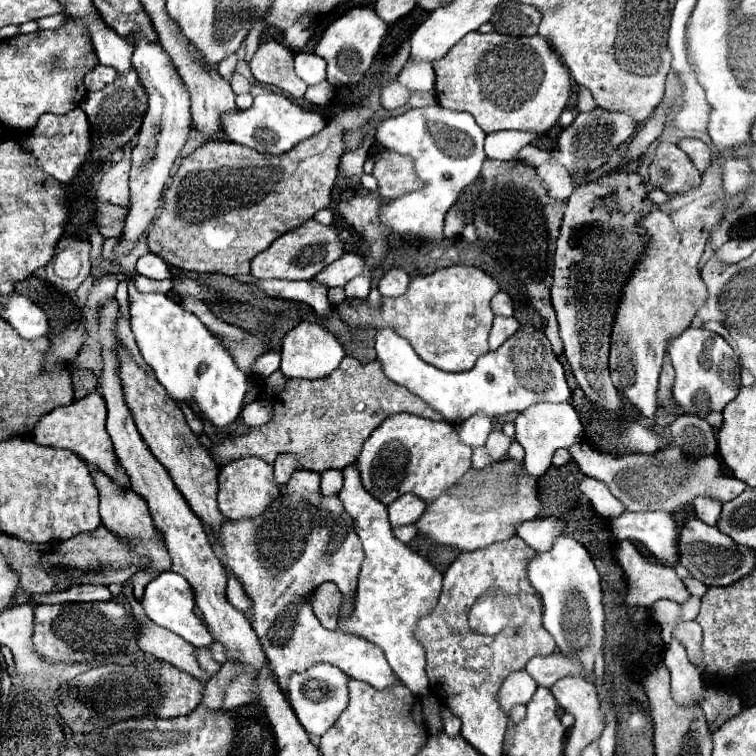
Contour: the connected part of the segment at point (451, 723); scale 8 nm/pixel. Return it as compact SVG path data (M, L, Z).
M442 706L442 720L444 720L444 732L448 736L458 736L460 734L460 720L448 714L448 710Z

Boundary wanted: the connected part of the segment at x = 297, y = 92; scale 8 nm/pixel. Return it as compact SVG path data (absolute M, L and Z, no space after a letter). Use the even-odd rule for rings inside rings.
M276 40L264 42L256 50L250 68L258 82L276 86L282 92L288 92L292 98L302 98L308 90L308 84L296 76L294 52Z

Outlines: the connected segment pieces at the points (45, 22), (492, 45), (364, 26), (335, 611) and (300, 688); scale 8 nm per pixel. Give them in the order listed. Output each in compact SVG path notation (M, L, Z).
M54 14L54 16L46 16L46 18L42 18L42 20L36 20L38 22L38 28L40 30L48 30L48 28L58 28L58 26L62 26L64 22L66 22L66 14Z
M466 34L446 58L436 62L436 100L440 106L456 112L470 112L478 126L488 132L498 130L534 130L546 132L560 118L568 102L568 78L566 66L560 62L558 54L540 36L504 36L504 34Z
M370 6L352 8L344 16L340 16L336 22L332 22L314 48L314 52L328 62L328 82L332 86L346 86L346 84L356 84L358 80L362 80L374 56L378 54L378 48L382 44L386 30L388 30L388 24L382 18L378 18L376 10Z
M324 582L320 590L312 594L312 610L316 610L316 616L324 628L336 630L340 618L340 602L342 602L342 594L338 586L332 582Z
M314 664L306 668L304 672L296 672L290 676L288 682L288 700L290 706L298 718L298 722L304 726L304 730L318 740L342 714L344 706L348 704L348 678L342 670L338 670L332 664Z

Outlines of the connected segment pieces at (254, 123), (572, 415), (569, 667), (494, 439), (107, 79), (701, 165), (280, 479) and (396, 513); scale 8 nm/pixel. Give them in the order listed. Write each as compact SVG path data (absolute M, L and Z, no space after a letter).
M274 92L256 96L252 108L248 110L236 110L236 114L224 114L224 132L228 140L266 154L284 154L292 150L298 142L318 134L324 126L326 118L322 114L308 112L290 98Z
M548 402L534 404L528 410L518 414L514 426L516 426L516 440L526 450L524 470L534 480L538 480L548 470L548 466L552 462L552 454L558 448L570 448L572 444L580 442L582 434L584 434L580 414L574 410L572 404L548 404Z
M554 652L548 656L536 656L526 664L526 672L540 684L550 688L556 680L564 678L564 676L584 676L586 678L586 670L578 660L572 660L566 654Z
M492 430L492 434L488 436L488 442L486 442L486 450L488 450L492 462L502 460L506 456L510 444L512 444L512 440L502 430Z
M98 64L96 68L92 68L86 76L84 76L84 84L86 84L86 90L88 92L96 92L96 90L102 90L104 86L108 86L110 82L114 82L114 78L118 76L118 72L110 66L102 66Z
M684 138L678 142L678 146L690 156L690 160L696 164L696 168L700 172L704 172L712 160L712 148L702 142L702 140L696 140L696 138Z
M280 454L274 462L274 480L276 480L276 484L288 482L288 478L292 476L294 470L298 470L296 458L292 458L292 454Z
M404 494L396 502L388 506L390 512L390 524L392 528L404 526L404 524L414 524L426 510L426 502L418 498L416 494Z

